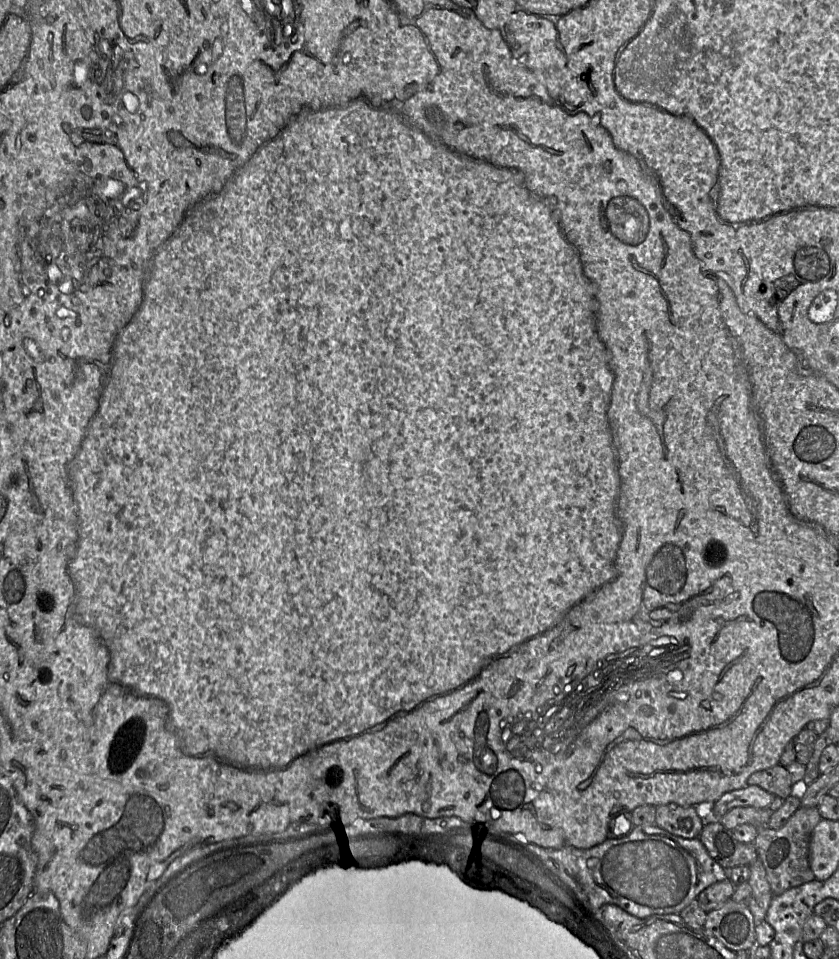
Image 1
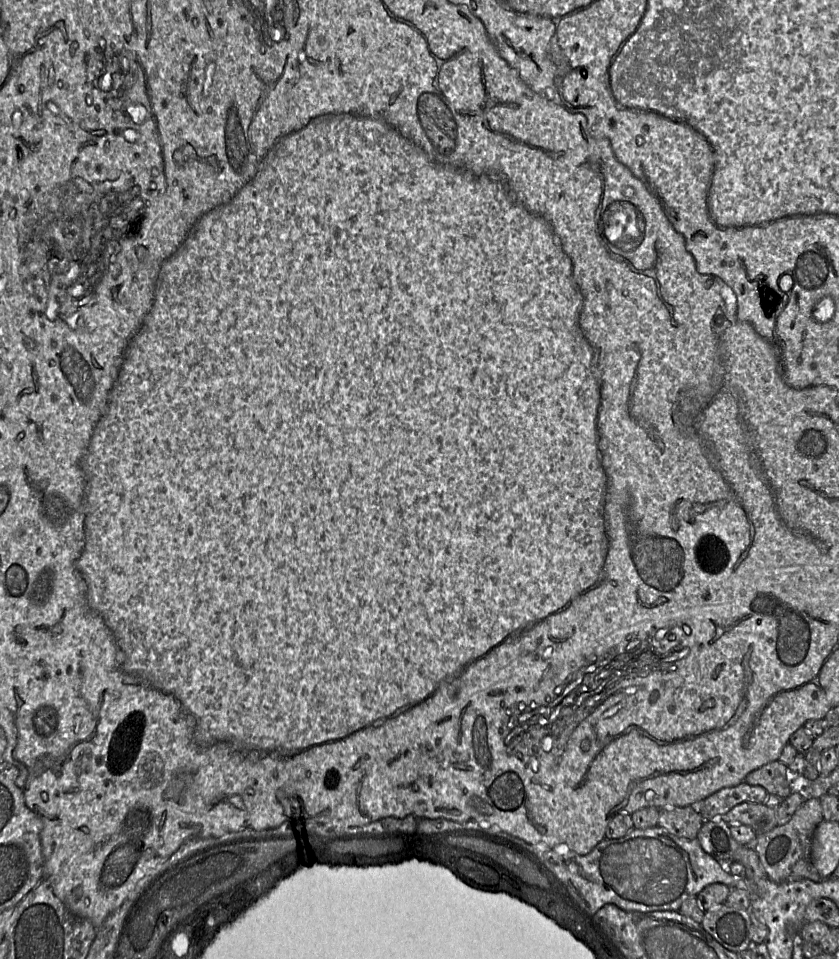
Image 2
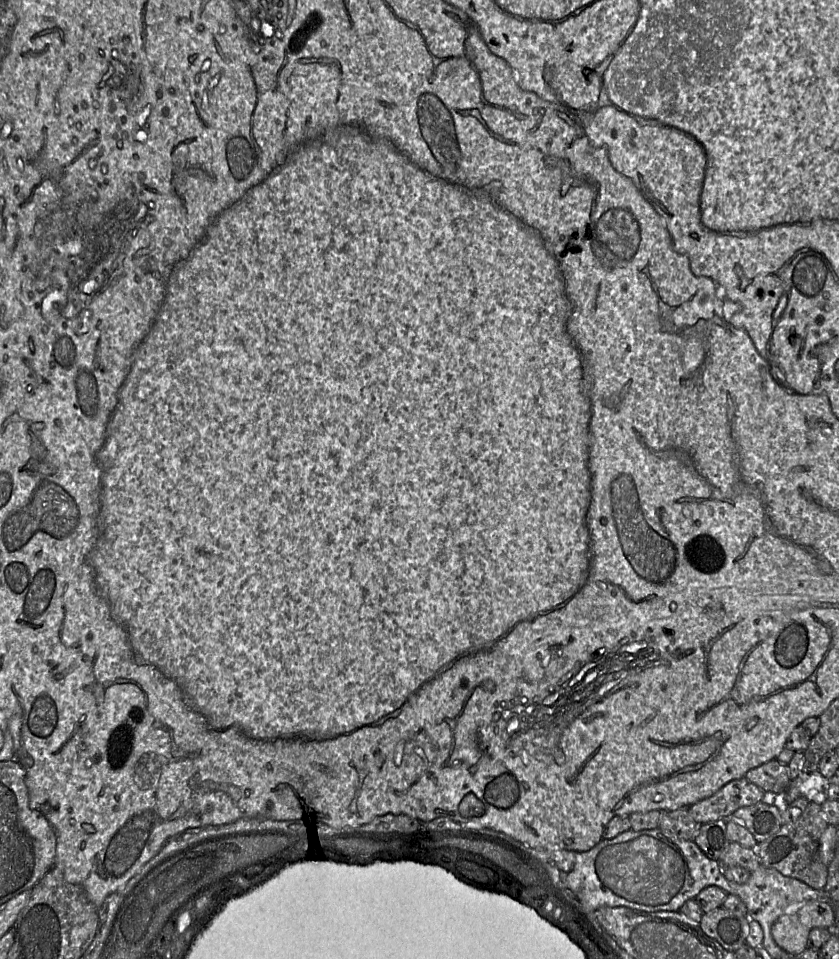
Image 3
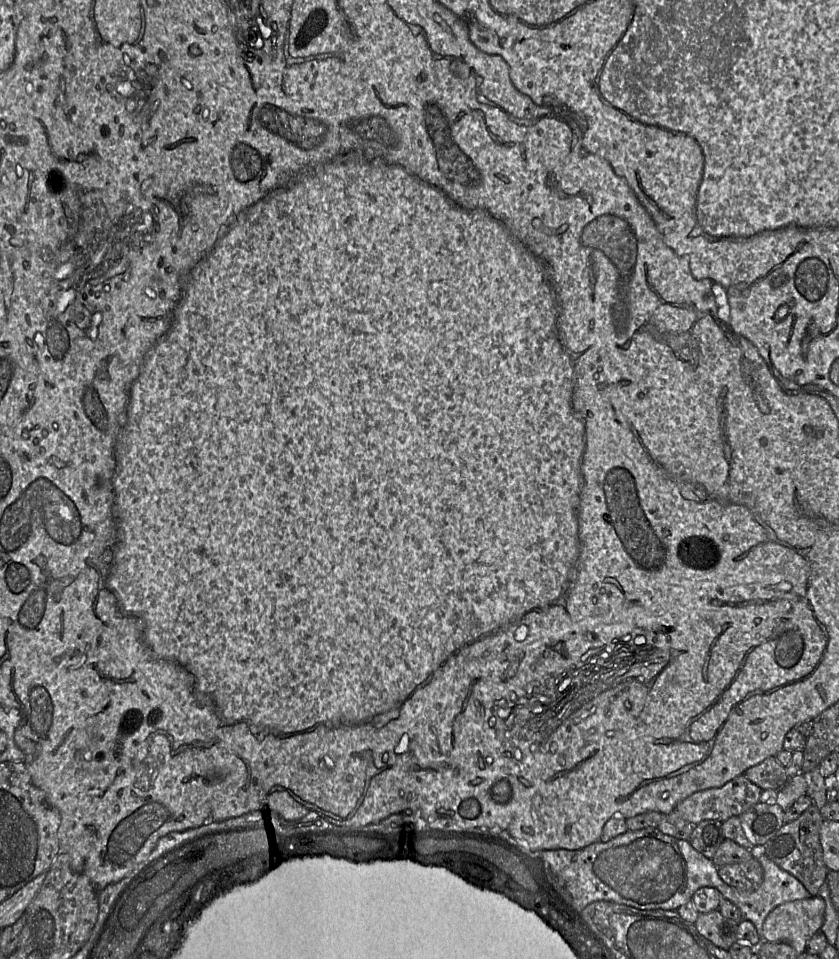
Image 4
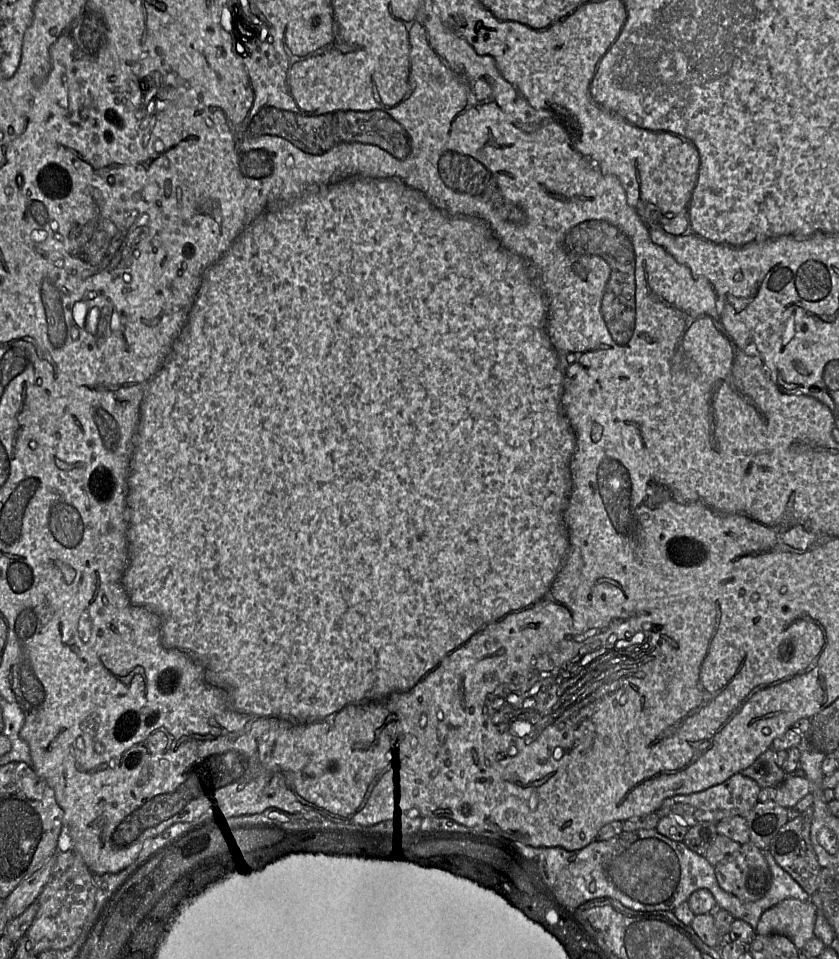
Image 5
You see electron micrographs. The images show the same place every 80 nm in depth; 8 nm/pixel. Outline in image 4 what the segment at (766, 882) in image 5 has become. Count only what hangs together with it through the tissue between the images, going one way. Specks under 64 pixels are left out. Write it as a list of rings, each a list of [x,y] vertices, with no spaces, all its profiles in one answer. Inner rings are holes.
[[[756,857],[719,867],[718,874],[729,886],[748,892],[758,889],[763,881],[763,868]]]

